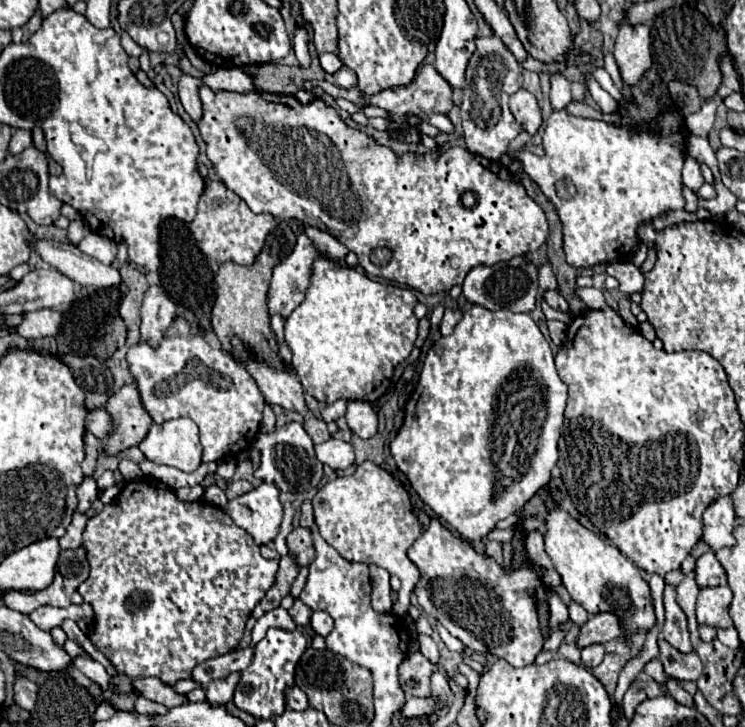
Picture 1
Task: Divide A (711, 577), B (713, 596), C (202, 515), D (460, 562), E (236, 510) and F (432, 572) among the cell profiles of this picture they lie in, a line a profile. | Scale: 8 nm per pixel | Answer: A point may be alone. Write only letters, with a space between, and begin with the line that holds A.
A
B
C
D F
E

